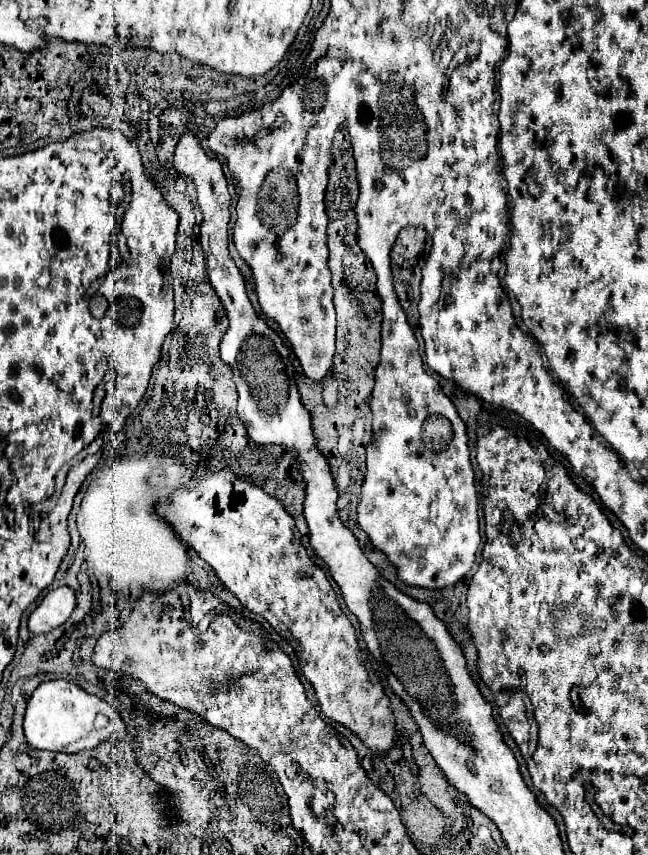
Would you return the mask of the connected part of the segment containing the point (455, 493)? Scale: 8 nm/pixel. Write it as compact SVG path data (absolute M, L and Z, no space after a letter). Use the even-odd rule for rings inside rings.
M395 294L389 296L387 314L389 316L381 330L381 362L375 370L375 388L369 404L373 412L373 440L367 446L367 474L357 506L357 522L367 532L371 544L395 566L401 582L415 588L445 588L461 580L471 570L481 544L468 436L453 402L443 394L439 382L423 370L417 338L409 328ZM427 430L437 430L431 436L431 448L423 442ZM441 434L453 434L453 440L441 440Z

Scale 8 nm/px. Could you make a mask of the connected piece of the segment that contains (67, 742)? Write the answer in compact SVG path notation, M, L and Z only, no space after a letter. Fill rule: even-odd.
M49 680L39 684L27 700L23 730L27 744L37 750L81 752L95 748L101 740L121 736L125 732L125 724L119 712L105 700L87 694L77 684L71 684L67 680Z

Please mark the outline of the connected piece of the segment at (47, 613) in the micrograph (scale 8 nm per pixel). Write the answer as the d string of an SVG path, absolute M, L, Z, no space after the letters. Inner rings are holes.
M59 586L49 592L43 602L29 614L29 630L33 634L47 634L61 626L75 608L75 592L67 586Z

